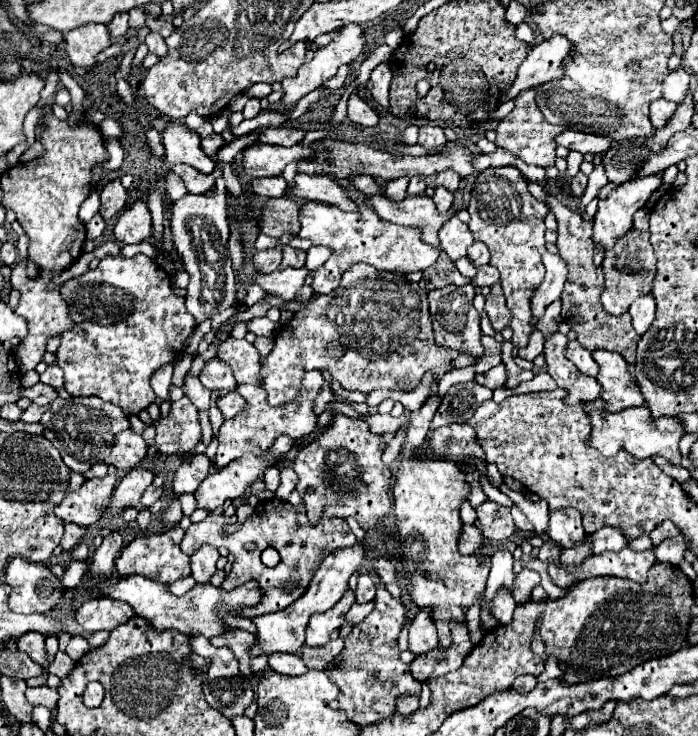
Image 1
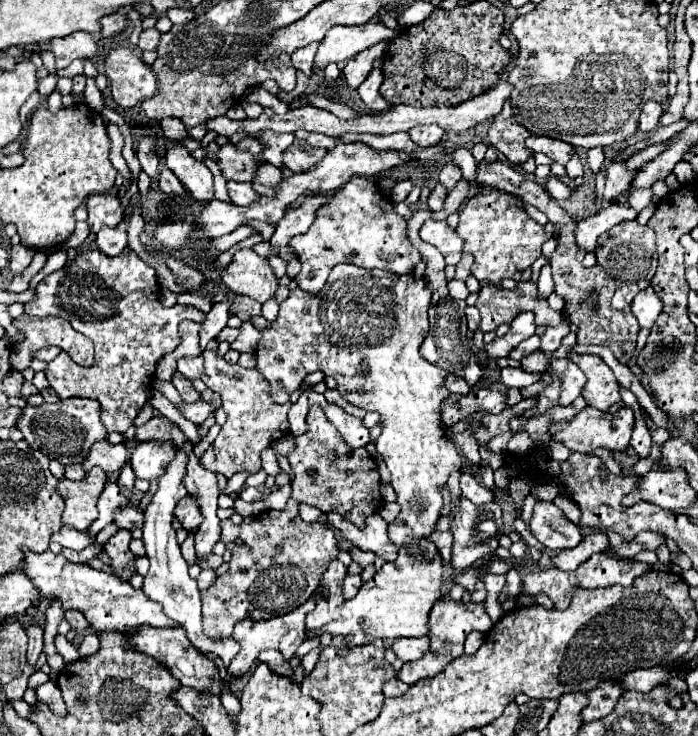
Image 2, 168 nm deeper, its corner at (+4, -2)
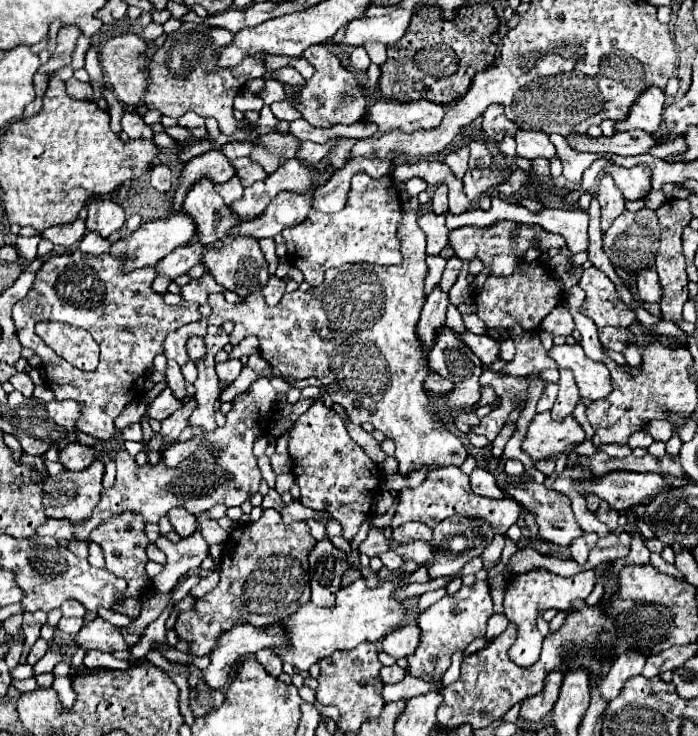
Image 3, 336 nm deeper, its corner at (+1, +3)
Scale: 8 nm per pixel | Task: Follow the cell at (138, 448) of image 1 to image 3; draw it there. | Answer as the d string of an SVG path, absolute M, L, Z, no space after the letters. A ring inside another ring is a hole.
M71 443L67 445L67 449L61 451L61 463L69 471L83 471L87 465L91 465L91 461L97 461L99 457L101 457L101 451L81 443Z

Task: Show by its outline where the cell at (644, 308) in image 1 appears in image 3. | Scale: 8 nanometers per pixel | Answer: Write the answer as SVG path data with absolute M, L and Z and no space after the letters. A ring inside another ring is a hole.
M655 267L645 269L643 273L637 275L637 287L639 287L639 299L643 303L661 303L663 299L663 289L659 285L659 277L655 273Z

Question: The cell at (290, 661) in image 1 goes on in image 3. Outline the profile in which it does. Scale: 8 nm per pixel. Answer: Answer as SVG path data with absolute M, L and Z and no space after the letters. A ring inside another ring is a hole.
M261 649L255 653L257 661L265 667L265 671L273 677L279 677L283 673L283 663L279 659L279 655L273 651L273 649Z

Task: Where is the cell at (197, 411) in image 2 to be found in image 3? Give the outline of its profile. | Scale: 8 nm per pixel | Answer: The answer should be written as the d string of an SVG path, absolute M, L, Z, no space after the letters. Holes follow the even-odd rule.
M165 387L151 403L149 403L149 409L147 409L147 415L149 417L155 417L159 421L163 421L165 417L169 417L171 413L175 413L177 409L183 407L183 401L179 401L169 387Z

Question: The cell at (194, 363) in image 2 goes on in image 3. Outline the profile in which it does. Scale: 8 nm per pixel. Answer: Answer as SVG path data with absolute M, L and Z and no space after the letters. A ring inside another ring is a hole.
M197 321L197 323L183 325L183 327L181 327L179 331L175 331L175 333L169 333L167 339L165 339L165 345L163 345L163 347L165 347L165 357L177 361L179 365L185 365L185 363L189 361L187 349L185 349L185 343L187 343L189 335L205 337L205 335L207 335L207 327L199 327L199 321Z

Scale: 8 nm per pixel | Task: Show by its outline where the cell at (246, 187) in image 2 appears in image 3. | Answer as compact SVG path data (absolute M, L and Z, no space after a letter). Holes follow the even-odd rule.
M237 175L231 177L227 183L215 185L215 189L223 197L225 205L231 205L231 203L235 203L235 201L239 201L243 197L243 185L241 185L241 181L239 181Z

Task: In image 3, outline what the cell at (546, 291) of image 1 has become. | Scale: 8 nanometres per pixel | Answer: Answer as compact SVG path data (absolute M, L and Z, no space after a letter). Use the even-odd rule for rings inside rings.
M463 333L461 341L465 341L465 345L485 363L491 365L493 361L499 359L499 339L493 339L489 335L475 335L475 333Z

